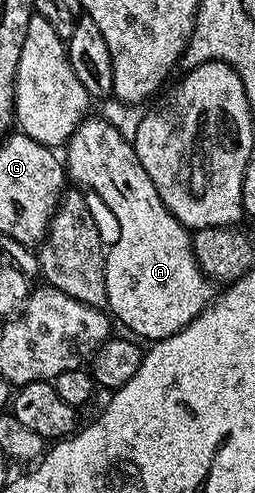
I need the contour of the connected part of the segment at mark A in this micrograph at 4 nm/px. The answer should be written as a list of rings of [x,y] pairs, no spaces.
[[[87,117],[82,120],[76,132],[69,137],[66,151],[67,178],[71,182],[73,179],[77,188],[87,189],[89,192],[92,190],[104,202],[105,209],[112,214],[112,219],[120,230],[104,257],[107,310],[117,324],[120,322],[122,326],[129,327],[133,331],[129,332],[141,340],[155,341],[178,333],[186,325],[190,325],[190,321],[194,321],[194,317],[198,317],[198,313],[202,313],[214,298],[213,284],[202,273],[194,257],[189,228],[183,227],[178,217],[174,217],[170,209],[166,209],[162,197],[158,197],[158,189],[154,189],[150,173],[146,173],[146,169],[142,169],[142,161],[138,161],[135,146],[104,118]]]

